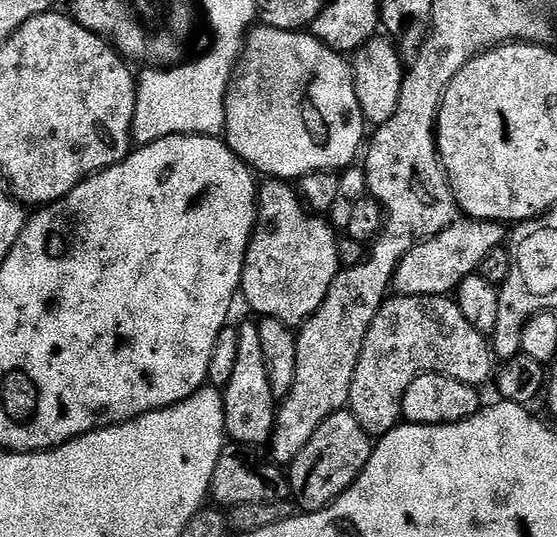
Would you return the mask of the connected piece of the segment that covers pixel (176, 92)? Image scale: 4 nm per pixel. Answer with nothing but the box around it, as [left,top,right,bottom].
[132,41,240,144]

